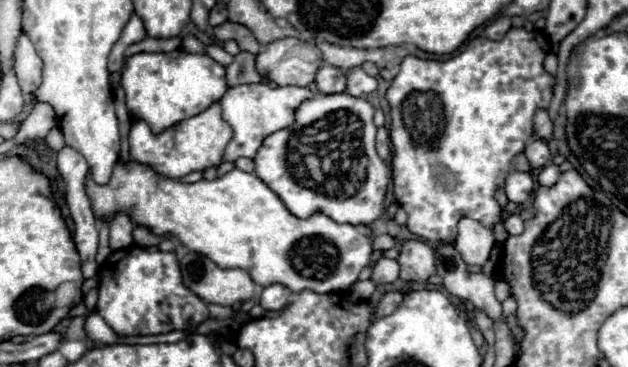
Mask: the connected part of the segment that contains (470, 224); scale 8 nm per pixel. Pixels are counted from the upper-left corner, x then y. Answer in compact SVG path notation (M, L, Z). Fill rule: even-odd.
M462 218L458 222L458 236L454 244L466 264L484 266L496 242L492 236L492 228L486 228L472 218Z

